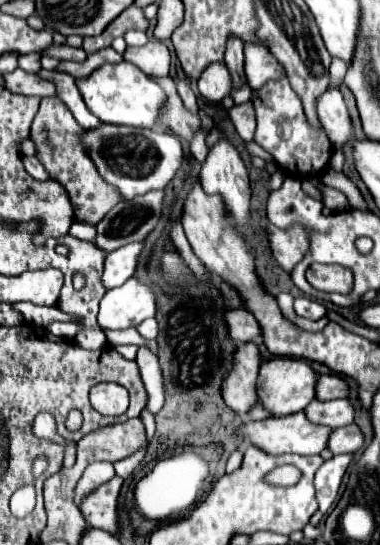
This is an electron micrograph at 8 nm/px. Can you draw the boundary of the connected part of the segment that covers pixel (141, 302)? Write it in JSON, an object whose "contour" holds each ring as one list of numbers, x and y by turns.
{"contour":[[129,278,123,286,109,290,99,306,97,322,103,330,125,330,139,326,143,320,155,316,155,292,149,284]]}

